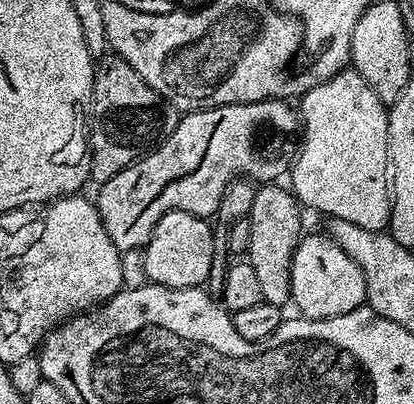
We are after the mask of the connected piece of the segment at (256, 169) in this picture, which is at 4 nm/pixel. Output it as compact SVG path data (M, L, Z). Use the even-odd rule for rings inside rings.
M266 99L256 103L234 103L224 107L210 107L204 111L186 112L180 118L177 129L173 129L169 138L155 150L146 152L128 167L121 169L121 173L109 177L109 181L98 184L99 216L113 245L123 253L134 247L146 247L157 221L161 221L161 217L170 211L214 216L232 179L246 177L259 185L282 180L282 175L284 178L290 172L301 142L301 115L291 106L290 102L281 99Z

